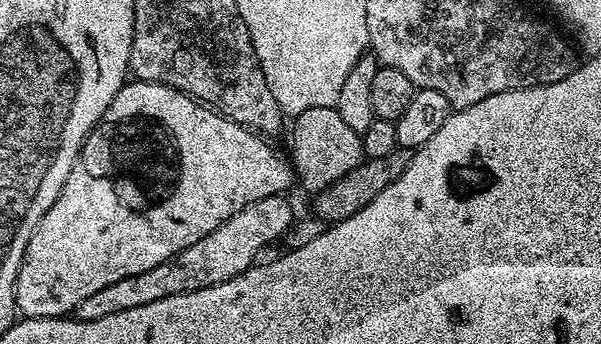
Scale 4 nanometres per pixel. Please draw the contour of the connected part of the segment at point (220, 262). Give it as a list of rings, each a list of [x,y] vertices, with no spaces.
[[[272,194],[263,196],[263,200],[255,200],[255,204],[247,204],[247,208],[235,212],[235,216],[219,224],[215,232],[203,236],[199,244],[191,244],[191,248],[179,252],[163,264],[147,272],[139,272],[139,276],[127,276],[123,280],[115,280],[115,284],[107,284],[107,288],[99,288],[99,292],[87,296],[87,300],[77,306],[76,317],[83,322],[99,320],[127,308],[139,308],[167,296],[207,288],[239,276],[262,257],[261,250],[267,249],[272,242],[284,239],[293,225],[295,213],[287,199],[285,194]]]

